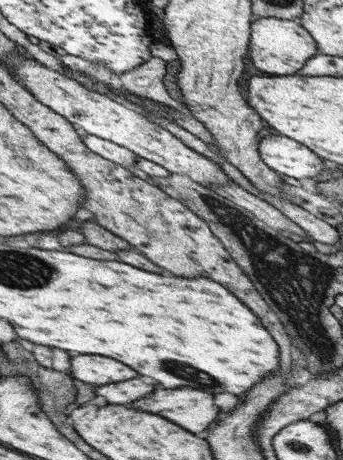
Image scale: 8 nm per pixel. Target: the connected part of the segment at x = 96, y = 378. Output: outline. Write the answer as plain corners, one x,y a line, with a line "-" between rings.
80,354
80,356
72,358
70,370
74,374
73,378
88,384
98,384
98,386
138,376
128,366
124,366
112,358
90,356
90,354

